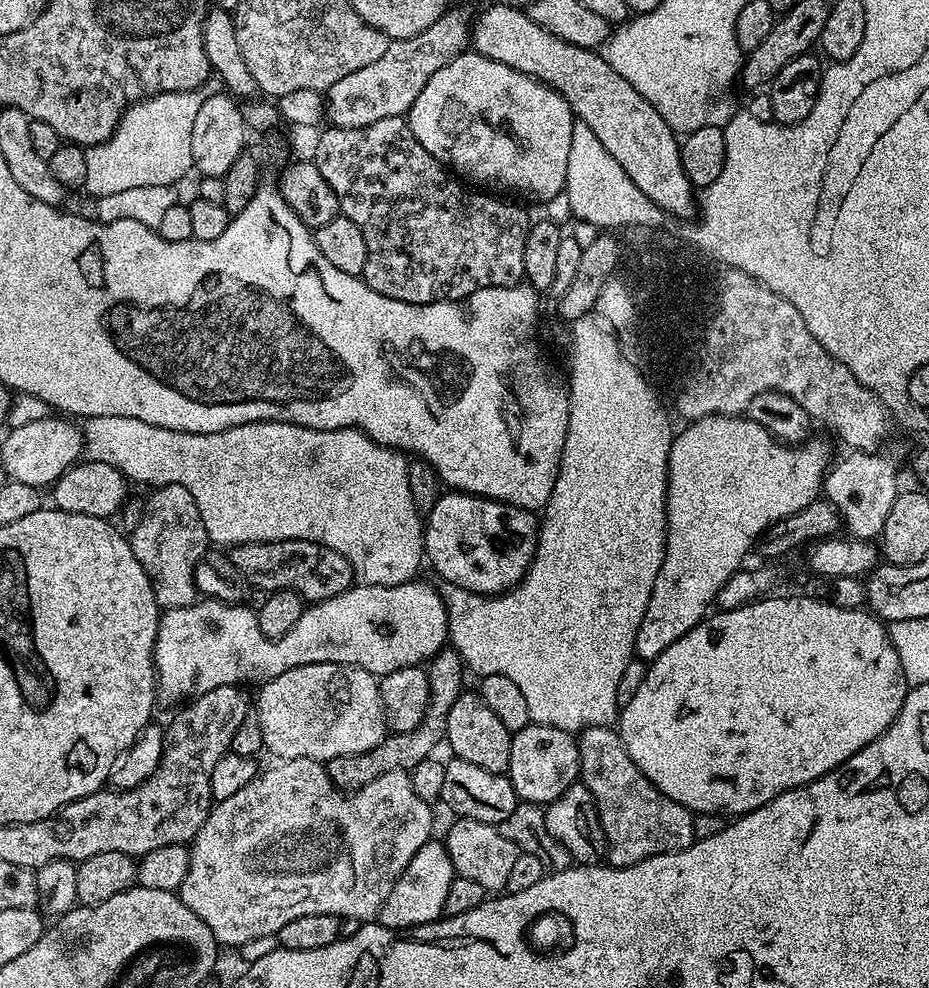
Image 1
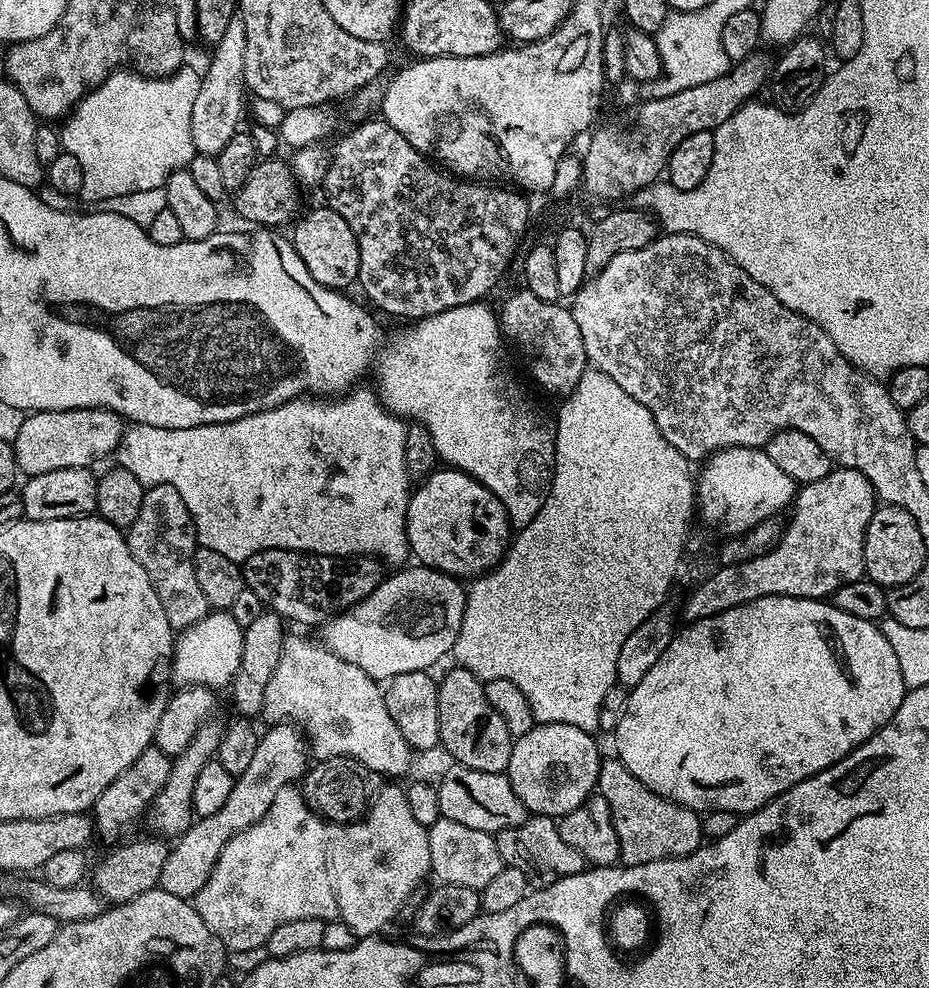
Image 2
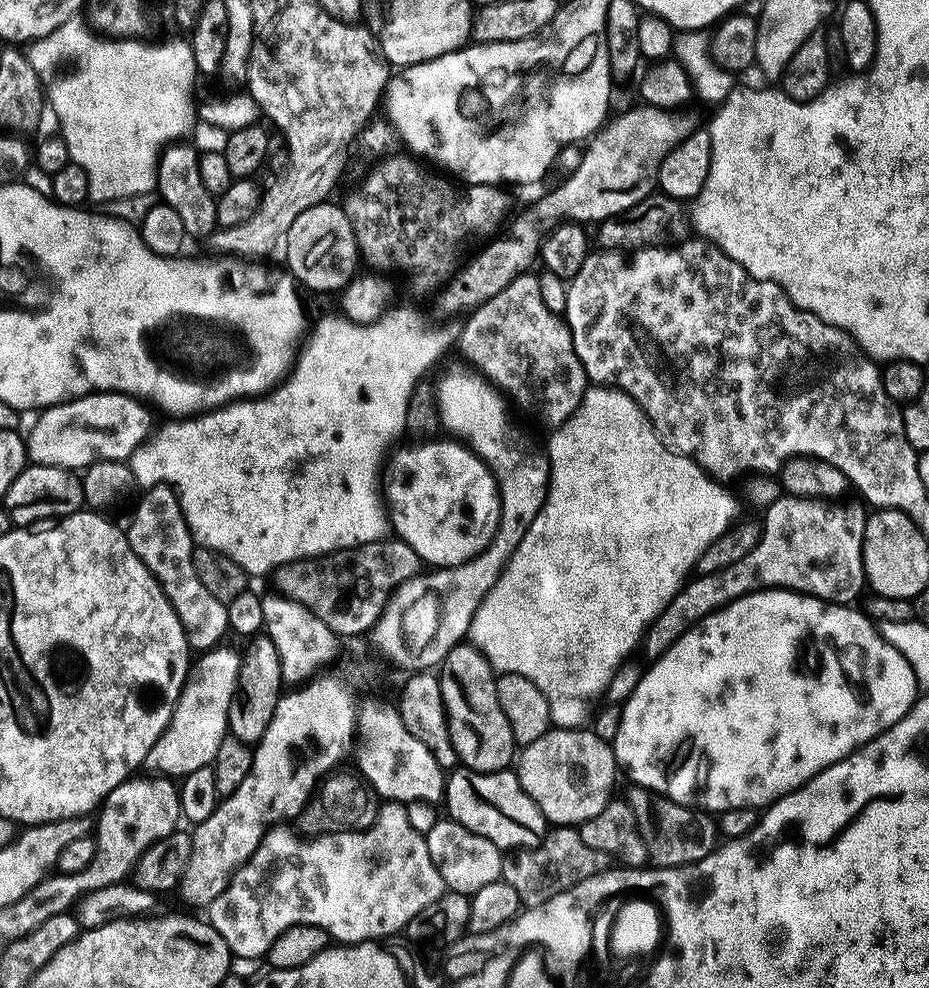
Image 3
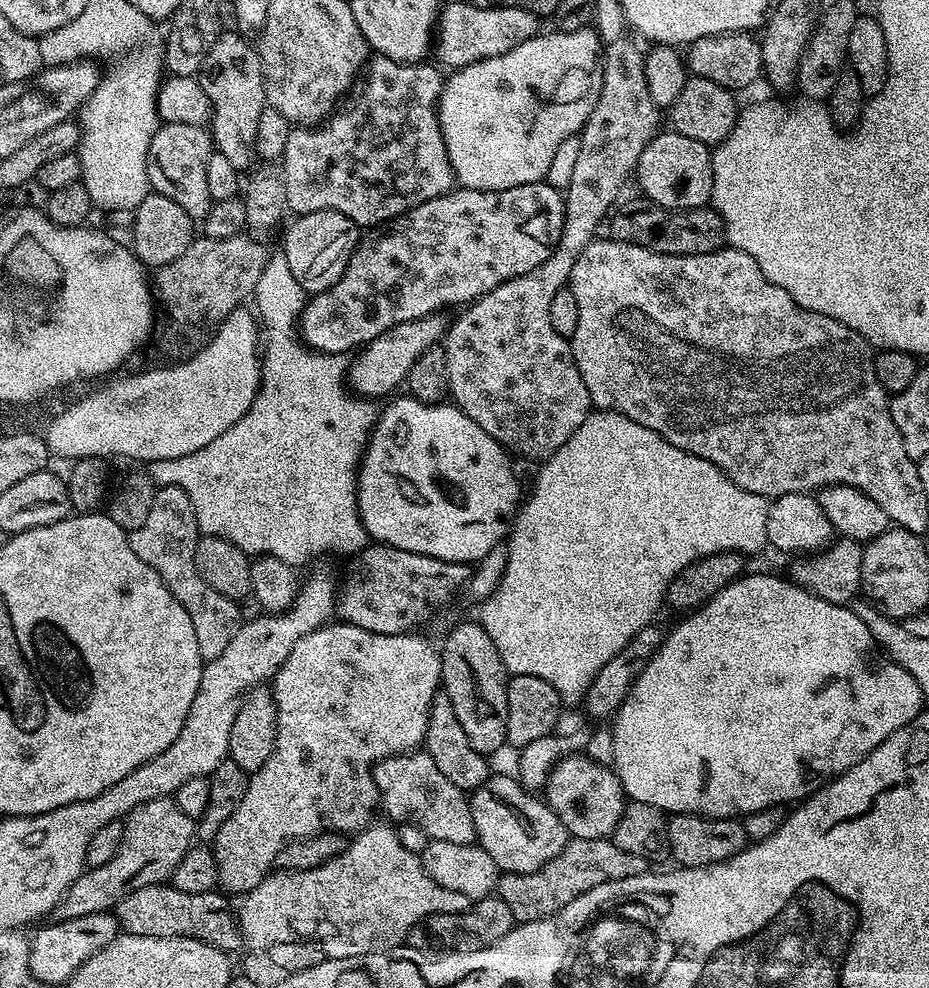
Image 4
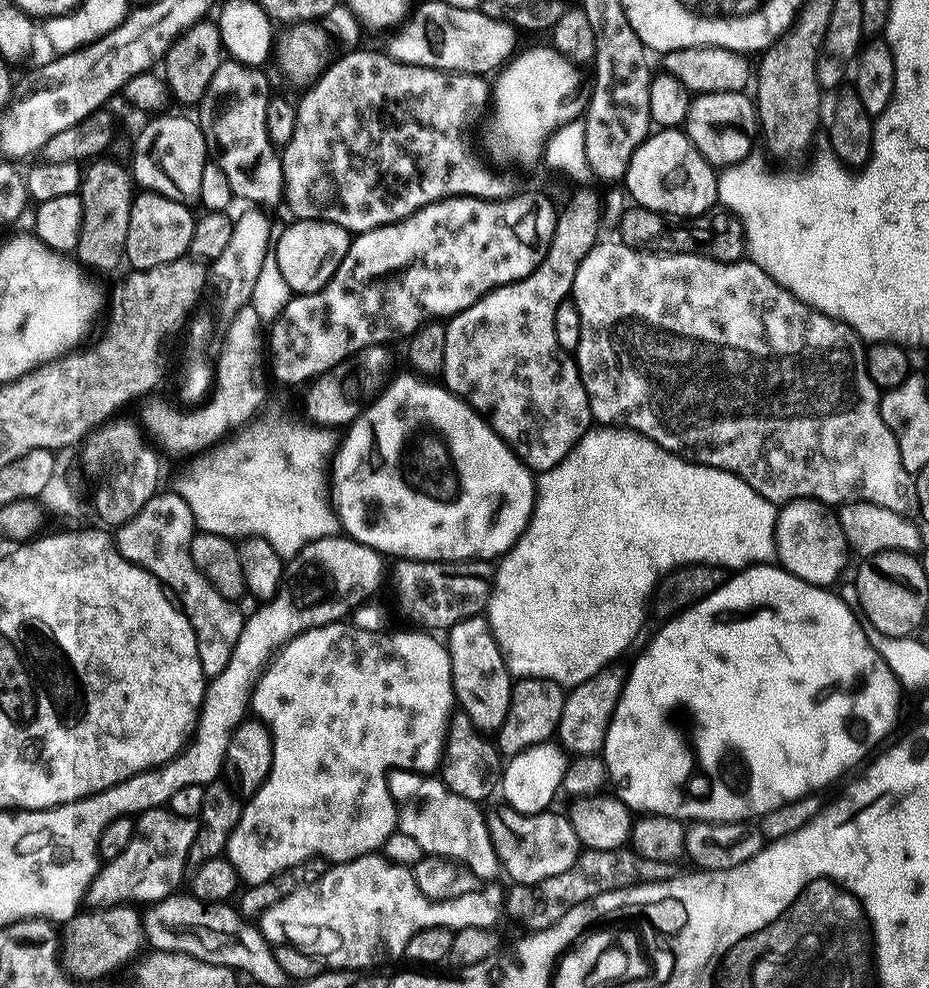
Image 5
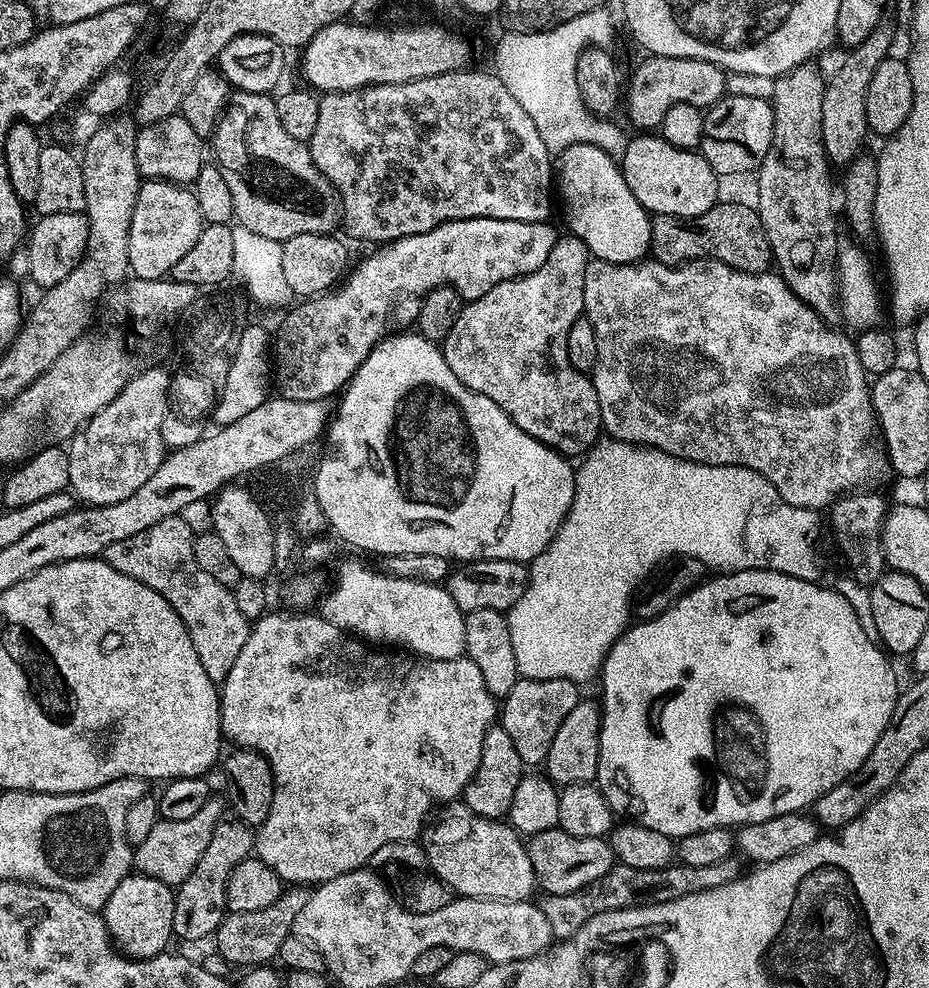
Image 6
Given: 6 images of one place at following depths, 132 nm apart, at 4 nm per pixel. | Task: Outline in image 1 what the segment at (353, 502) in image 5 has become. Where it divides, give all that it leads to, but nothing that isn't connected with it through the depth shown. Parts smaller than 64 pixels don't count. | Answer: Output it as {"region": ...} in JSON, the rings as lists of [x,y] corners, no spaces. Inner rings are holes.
{"region":[[[455,490],[445,491],[439,498],[438,502],[434,502],[434,510],[430,510],[426,514],[424,525],[424,554],[427,563],[432,563],[432,568],[441,577],[439,578],[445,584],[453,584],[459,588],[465,588],[471,592],[477,592],[483,596],[499,596],[501,592],[507,592],[515,586],[520,579],[526,574],[526,570],[530,566],[530,562],[536,553],[536,538],[538,535],[538,520],[529,509],[519,508],[513,504],[504,504],[501,500],[490,500],[486,496],[473,496],[471,492],[457,492]]]}

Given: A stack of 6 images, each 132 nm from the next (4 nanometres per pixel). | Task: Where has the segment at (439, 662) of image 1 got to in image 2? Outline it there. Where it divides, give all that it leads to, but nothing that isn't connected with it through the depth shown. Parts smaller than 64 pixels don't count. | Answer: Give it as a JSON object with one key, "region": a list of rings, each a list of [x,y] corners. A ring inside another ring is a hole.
{"region":[[[335,756],[329,760],[313,763],[302,781],[302,791],[309,808],[329,820],[331,824],[355,824],[363,820],[368,815],[368,809],[372,807],[372,801],[375,800],[381,787],[382,777],[379,772],[370,770],[362,762],[349,756]]]}

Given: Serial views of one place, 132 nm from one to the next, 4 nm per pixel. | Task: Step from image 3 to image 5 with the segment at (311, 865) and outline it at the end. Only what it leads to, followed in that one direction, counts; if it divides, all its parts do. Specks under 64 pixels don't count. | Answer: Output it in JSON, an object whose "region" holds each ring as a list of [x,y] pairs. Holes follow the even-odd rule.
{"region":[[[373,854],[370,856],[360,856],[356,860],[348,860],[344,864],[332,864],[329,872],[324,872],[311,882],[305,883],[296,889],[295,892],[289,894],[284,900],[271,907],[270,910],[264,912],[259,919],[258,927],[264,933],[269,944],[275,946],[277,944],[290,943],[296,948],[300,948],[303,952],[309,952],[315,956],[331,958],[336,956],[335,967],[340,970],[368,970],[364,968],[372,968],[375,964],[384,964],[387,960],[400,960],[406,950],[406,942],[410,942],[410,938],[414,938],[414,934],[418,934],[423,928],[451,928],[459,930],[461,928],[489,928],[493,927],[493,923],[499,918],[500,912],[496,909],[496,904],[488,896],[483,896],[483,891],[477,890],[470,894],[462,894],[462,898],[454,898],[453,900],[431,900],[422,894],[422,890],[418,890],[418,886],[412,877],[411,868],[403,868],[397,864],[391,864],[382,854]]]}

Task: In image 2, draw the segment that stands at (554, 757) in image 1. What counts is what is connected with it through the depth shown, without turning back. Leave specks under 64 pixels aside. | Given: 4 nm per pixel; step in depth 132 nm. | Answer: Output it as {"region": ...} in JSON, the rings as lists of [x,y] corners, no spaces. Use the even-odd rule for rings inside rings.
{"region":[[[544,723],[513,741],[506,775],[529,813],[559,818],[578,810],[597,791],[602,755],[596,738],[578,726]]]}

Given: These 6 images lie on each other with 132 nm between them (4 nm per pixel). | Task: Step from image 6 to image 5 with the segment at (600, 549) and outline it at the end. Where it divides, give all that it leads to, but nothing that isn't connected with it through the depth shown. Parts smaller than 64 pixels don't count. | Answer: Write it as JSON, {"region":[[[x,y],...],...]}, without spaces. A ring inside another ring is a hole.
{"region":[[[593,426],[589,428],[588,433],[573,446],[570,450],[570,454],[566,454],[566,458],[562,458],[562,462],[558,466],[554,466],[549,472],[539,473],[538,495],[536,498],[536,506],[532,510],[532,521],[528,523],[528,528],[523,535],[520,536],[520,539],[516,541],[514,547],[499,557],[498,567],[494,572],[494,587],[492,589],[492,596],[488,600],[486,619],[490,627],[492,627],[492,633],[498,642],[500,652],[504,655],[504,662],[507,664],[509,672],[516,678],[533,676],[534,678],[542,678],[543,680],[553,680],[553,682],[561,686],[575,686],[586,682],[586,678],[598,674],[603,668],[609,667],[613,662],[619,661],[616,659],[631,646],[632,639],[639,634],[640,627],[644,624],[644,612],[646,616],[646,609],[649,607],[652,593],[656,591],[656,585],[660,583],[660,578],[668,575],[672,569],[679,568],[685,564],[714,564],[717,568],[725,570],[739,570],[741,568],[750,568],[753,564],[773,563],[773,561],[777,559],[775,542],[777,511],[777,505],[766,498],[762,498],[762,494],[758,494],[758,490],[751,488],[751,486],[740,476],[736,475],[735,472],[727,472],[721,468],[710,468],[707,464],[698,464],[677,453],[667,452],[665,448],[658,446],[650,438],[646,438],[641,434],[641,432],[633,432],[632,429],[627,426]]]}

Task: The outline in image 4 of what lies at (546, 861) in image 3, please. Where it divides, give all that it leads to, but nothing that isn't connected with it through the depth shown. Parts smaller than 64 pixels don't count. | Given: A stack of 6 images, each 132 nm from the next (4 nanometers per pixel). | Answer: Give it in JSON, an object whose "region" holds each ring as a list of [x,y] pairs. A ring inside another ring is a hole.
{"region":[[[572,838],[557,856],[546,862],[546,866],[526,874],[503,873],[498,895],[502,902],[506,902],[506,906],[510,906],[510,914],[514,914],[517,922],[525,924],[561,912],[570,906],[570,902],[574,902],[574,898],[586,894],[586,890],[594,890],[594,886],[618,882],[622,878],[634,878],[649,871],[649,868],[650,862],[646,858],[638,858],[638,854],[621,850],[610,838]]]}

